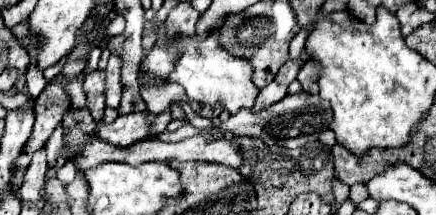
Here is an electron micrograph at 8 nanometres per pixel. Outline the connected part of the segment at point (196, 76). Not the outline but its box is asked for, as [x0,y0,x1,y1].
[150,25,258,115]

